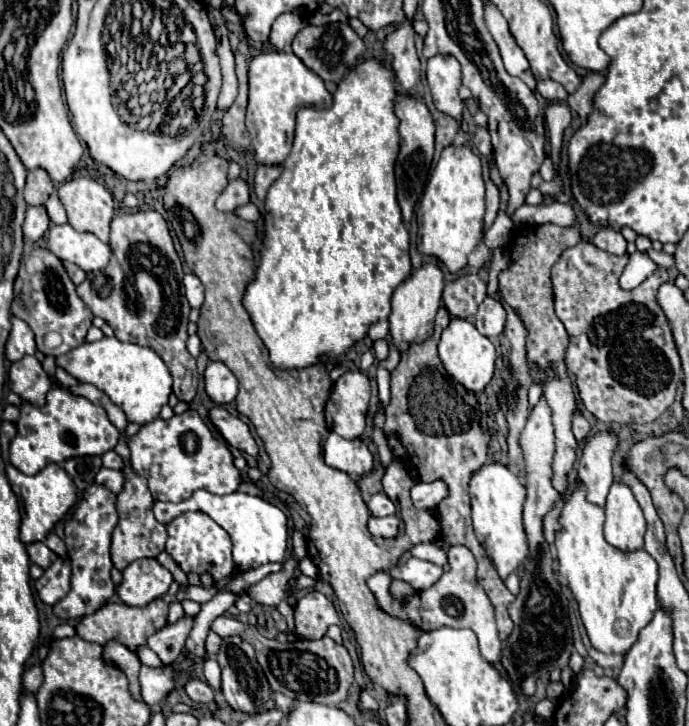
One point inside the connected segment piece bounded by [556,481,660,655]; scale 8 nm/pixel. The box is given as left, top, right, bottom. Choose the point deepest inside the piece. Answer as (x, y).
(616, 592)

